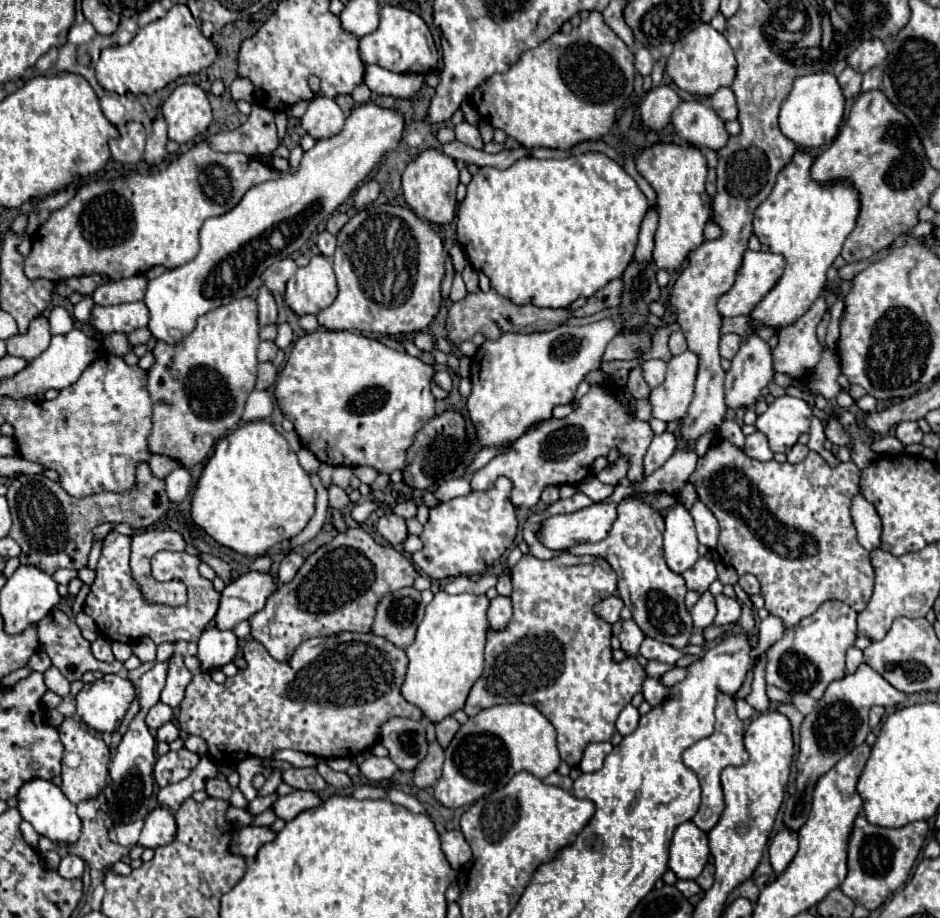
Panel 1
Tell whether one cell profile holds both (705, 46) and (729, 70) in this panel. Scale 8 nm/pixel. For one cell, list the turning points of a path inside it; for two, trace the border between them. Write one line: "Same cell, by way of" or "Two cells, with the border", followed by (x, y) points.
Same cell, by way of (713, 63)

